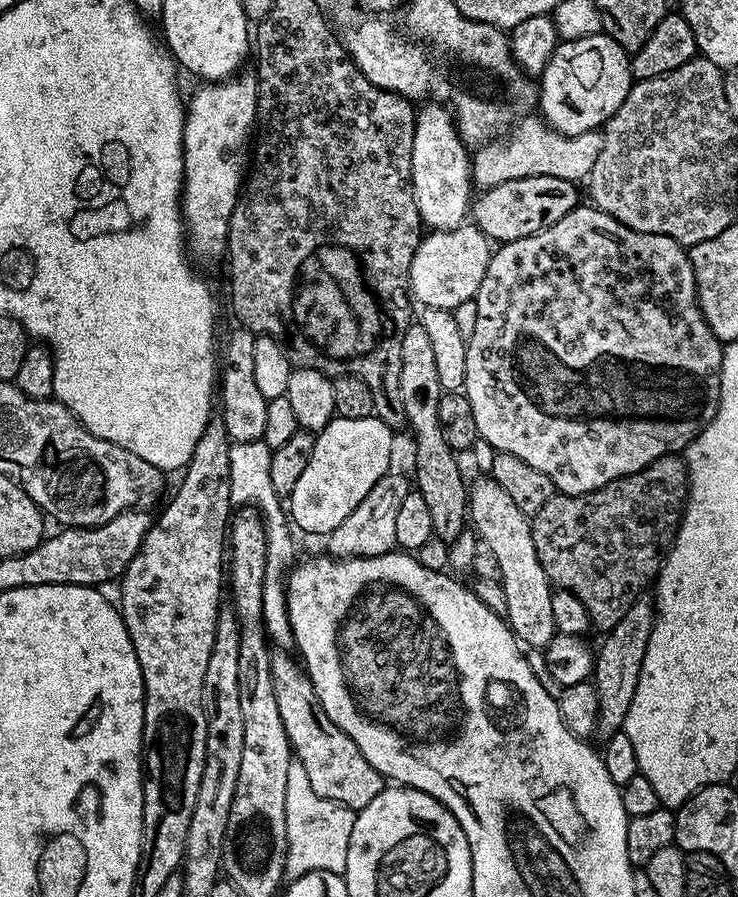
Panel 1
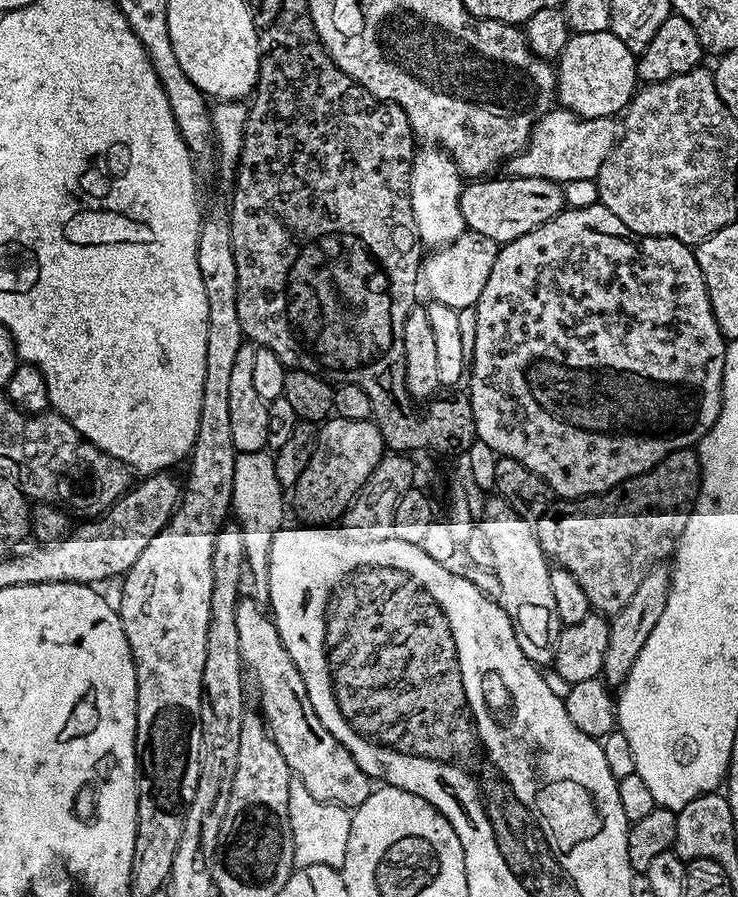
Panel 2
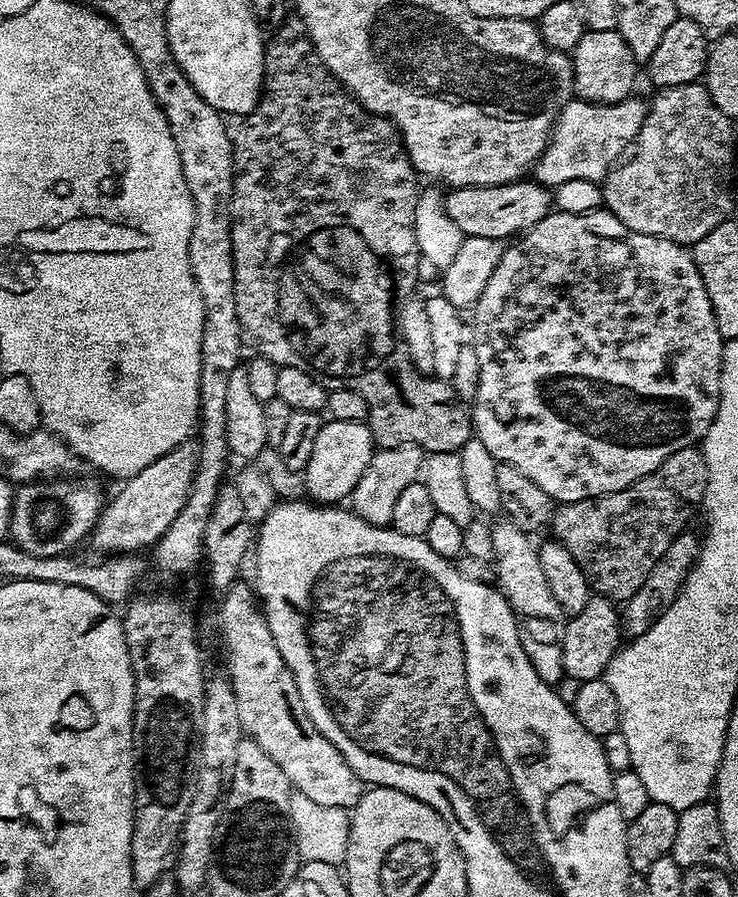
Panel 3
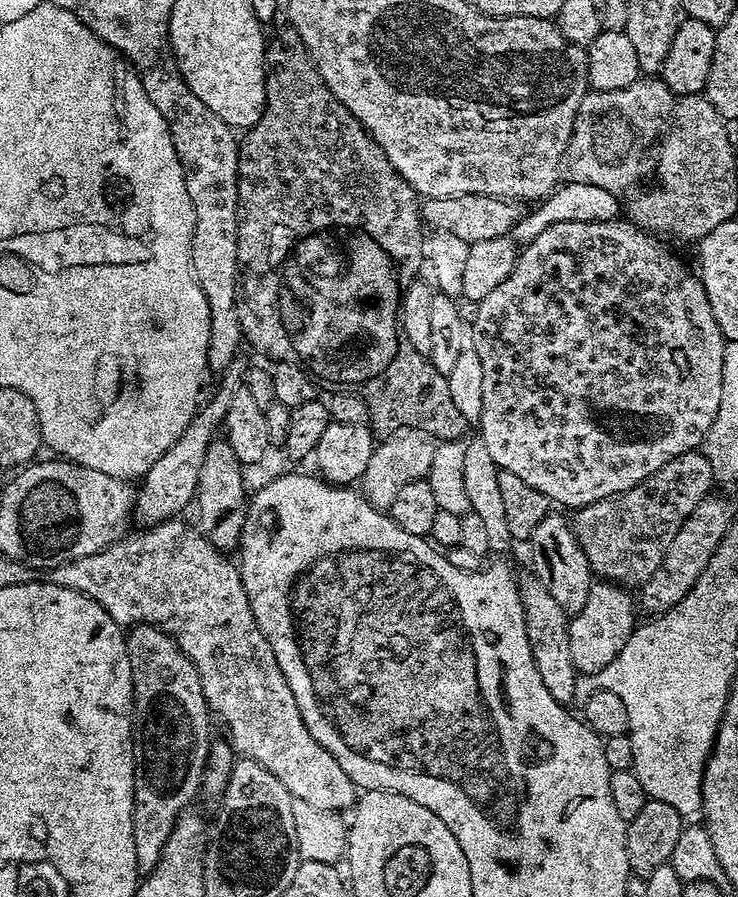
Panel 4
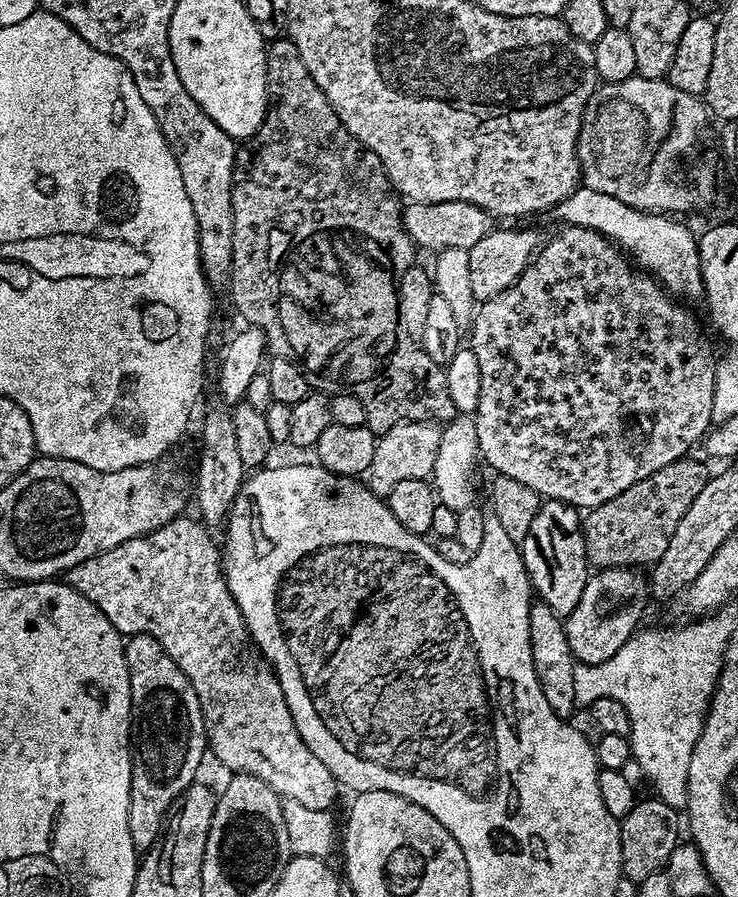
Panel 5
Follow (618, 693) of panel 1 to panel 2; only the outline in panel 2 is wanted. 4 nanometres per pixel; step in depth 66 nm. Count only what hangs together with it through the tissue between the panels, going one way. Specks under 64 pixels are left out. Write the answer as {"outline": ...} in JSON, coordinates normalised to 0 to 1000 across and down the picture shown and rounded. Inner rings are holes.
{"outline":[[[890,631],[870,644],[864,659],[837,680],[835,687],[828,688],[824,701],[827,702],[827,716],[821,718],[821,738],[818,739],[817,757],[825,764],[839,765],[848,760],[859,738],[864,738],[864,729],[870,729],[870,720],[875,720],[875,711],[886,698],[892,698],[892,689],[897,689],[897,680],[902,680],[902,667],[908,662],[911,639],[904,632]]]}

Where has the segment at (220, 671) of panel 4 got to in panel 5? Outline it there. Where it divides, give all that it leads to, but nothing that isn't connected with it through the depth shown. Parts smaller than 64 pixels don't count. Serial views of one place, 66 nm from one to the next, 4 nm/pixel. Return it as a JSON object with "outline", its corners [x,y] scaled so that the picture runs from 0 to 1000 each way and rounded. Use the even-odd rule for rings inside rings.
{"outline":[[[245,573],[214,591],[199,593],[198,596],[187,600],[176,600],[176,604],[165,604],[165,609],[154,609],[154,613],[127,618],[127,622],[117,622],[117,627],[106,627],[106,631],[100,631],[91,638],[89,649],[96,656],[106,658],[106,662],[111,662],[122,671],[127,671],[127,676],[133,676],[133,680],[138,680],[138,685],[144,685],[144,689],[149,689],[149,693],[163,703],[164,709],[169,711],[176,709],[209,711],[217,717],[220,725],[225,725],[225,729],[230,729],[230,734],[236,734],[236,738],[241,738],[247,751],[252,751],[252,756],[257,756],[257,760],[263,765],[263,774],[268,774],[268,783],[274,787],[276,815],[282,823],[282,834],[286,842],[289,838],[306,855],[316,856],[313,858],[316,862],[337,861],[340,865],[355,867],[355,872],[366,875],[385,892],[409,894],[409,899],[420,899],[420,903],[443,905],[451,900],[449,896],[454,894],[455,886],[463,883],[463,875],[442,856],[436,845],[431,845],[431,841],[425,841],[420,836],[420,832],[415,832],[415,827],[409,827],[409,818],[404,818],[404,814],[398,809],[398,800],[393,796],[393,787],[388,787],[388,774],[382,774],[382,765],[377,760],[374,748],[369,746],[363,735],[354,729],[352,721],[343,716],[339,702],[328,689],[328,680],[322,680],[322,671],[317,671],[317,667],[312,662],[309,650],[304,643],[299,612],[295,610],[294,603],[293,606],[287,603],[289,594],[270,579],[266,580],[259,580],[255,573]]]}

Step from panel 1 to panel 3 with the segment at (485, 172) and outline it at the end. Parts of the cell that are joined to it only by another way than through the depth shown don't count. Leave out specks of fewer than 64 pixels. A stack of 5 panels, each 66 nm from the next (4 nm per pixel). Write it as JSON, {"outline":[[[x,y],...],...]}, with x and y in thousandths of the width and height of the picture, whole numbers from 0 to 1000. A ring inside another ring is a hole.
{"outline":[[[785,109],[771,111],[753,133],[743,164],[724,184],[725,200],[738,207],[778,203],[778,198],[817,202],[860,162],[862,151],[870,145],[878,116],[862,110],[840,111],[836,116],[801,116]]]}

